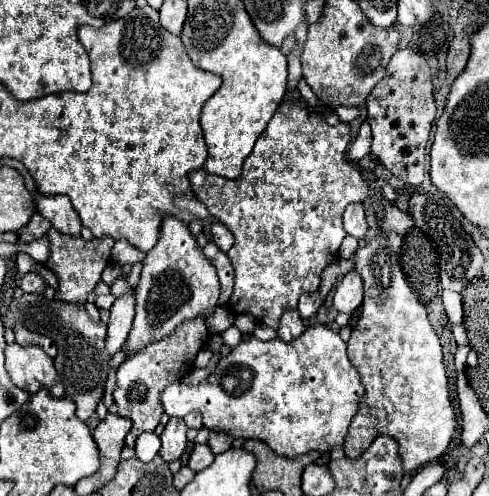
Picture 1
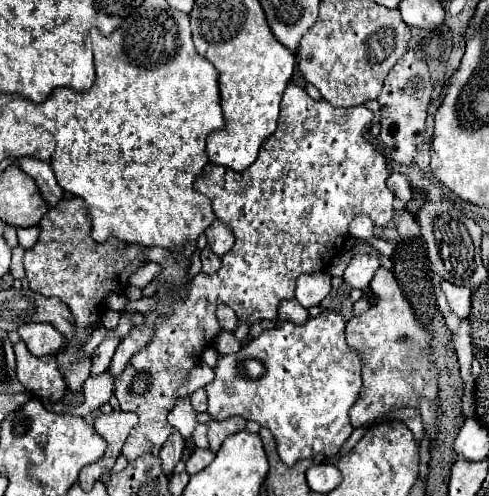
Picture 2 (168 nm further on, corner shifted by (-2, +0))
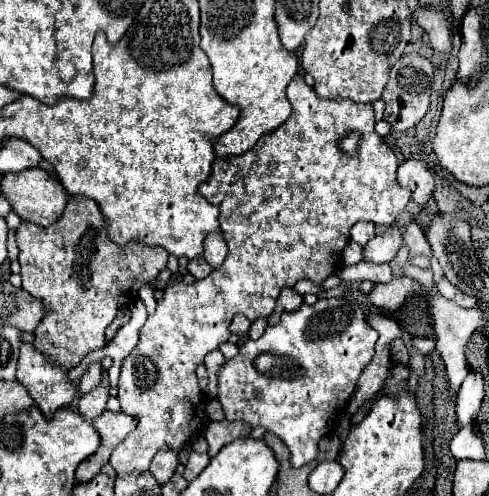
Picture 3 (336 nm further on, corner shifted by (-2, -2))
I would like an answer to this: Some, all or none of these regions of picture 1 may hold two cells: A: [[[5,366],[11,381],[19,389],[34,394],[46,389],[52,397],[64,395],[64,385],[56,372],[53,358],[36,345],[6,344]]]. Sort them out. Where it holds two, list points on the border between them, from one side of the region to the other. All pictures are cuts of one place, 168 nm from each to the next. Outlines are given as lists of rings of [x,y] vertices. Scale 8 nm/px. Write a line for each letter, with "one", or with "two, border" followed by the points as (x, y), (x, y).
A: one

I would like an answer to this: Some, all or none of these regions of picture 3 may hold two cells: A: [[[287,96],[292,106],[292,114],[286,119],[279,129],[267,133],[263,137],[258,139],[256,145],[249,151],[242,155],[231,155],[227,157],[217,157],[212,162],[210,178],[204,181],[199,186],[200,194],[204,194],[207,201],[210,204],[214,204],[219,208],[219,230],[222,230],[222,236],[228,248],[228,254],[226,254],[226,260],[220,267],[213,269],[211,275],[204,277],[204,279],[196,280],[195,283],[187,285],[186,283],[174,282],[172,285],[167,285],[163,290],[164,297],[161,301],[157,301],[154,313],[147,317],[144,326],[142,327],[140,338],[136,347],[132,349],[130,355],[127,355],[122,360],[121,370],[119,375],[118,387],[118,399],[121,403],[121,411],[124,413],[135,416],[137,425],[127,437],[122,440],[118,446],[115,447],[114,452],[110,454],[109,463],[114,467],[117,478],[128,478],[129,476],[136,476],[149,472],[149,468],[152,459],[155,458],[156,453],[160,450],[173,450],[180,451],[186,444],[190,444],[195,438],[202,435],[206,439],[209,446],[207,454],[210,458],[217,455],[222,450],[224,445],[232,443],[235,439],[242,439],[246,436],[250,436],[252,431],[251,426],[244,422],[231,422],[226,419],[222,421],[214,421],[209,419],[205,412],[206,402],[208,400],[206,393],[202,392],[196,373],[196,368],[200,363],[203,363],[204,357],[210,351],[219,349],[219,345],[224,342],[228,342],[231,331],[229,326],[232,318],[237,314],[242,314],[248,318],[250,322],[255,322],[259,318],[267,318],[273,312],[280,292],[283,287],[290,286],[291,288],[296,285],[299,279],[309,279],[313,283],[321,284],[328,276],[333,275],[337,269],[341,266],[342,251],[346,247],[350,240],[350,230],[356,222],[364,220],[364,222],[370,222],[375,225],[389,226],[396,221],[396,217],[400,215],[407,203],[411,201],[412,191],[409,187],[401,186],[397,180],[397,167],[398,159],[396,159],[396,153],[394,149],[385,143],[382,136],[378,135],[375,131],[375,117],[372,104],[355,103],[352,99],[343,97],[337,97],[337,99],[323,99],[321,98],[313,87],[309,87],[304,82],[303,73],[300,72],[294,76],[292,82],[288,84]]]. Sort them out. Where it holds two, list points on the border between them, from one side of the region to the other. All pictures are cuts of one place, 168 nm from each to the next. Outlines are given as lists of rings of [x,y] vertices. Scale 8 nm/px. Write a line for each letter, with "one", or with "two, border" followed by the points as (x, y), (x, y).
A: one

